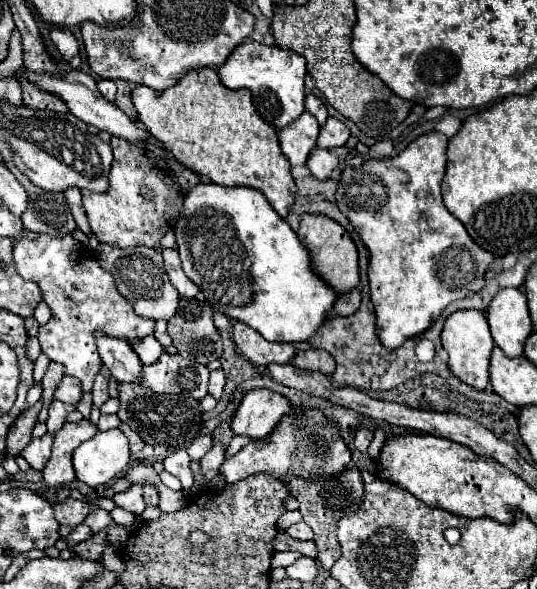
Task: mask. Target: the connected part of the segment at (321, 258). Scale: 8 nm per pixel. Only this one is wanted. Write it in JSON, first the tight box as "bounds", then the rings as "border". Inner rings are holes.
{"bounds":[298,213,360,293],"border":[[[304,213],[300,227],[298,227],[300,241],[310,249],[312,253],[312,267],[320,277],[326,279],[338,293],[348,293],[354,289],[360,281],[358,273],[358,249],[350,237],[350,233],[338,225],[336,221],[330,221],[330,217],[322,217],[318,213]]]}

